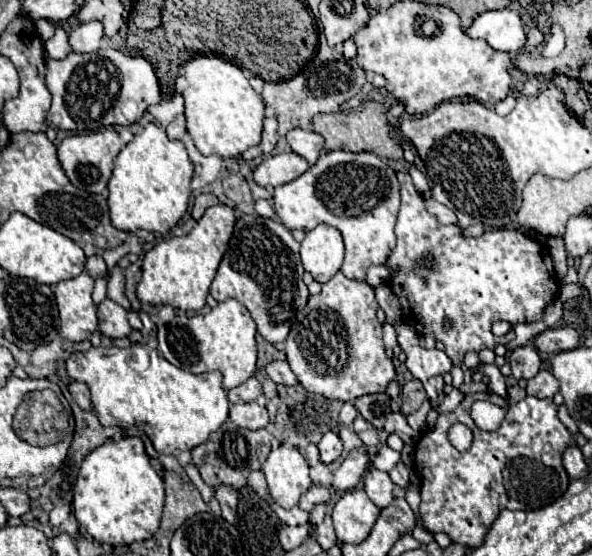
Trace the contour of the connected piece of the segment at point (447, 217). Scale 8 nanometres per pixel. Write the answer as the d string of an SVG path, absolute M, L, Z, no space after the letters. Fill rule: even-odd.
M429 198L425 201L426 209L430 211L431 214L436 216L439 222L444 225L455 224L457 221L455 213L452 209L448 209L445 205L442 205L433 198Z

